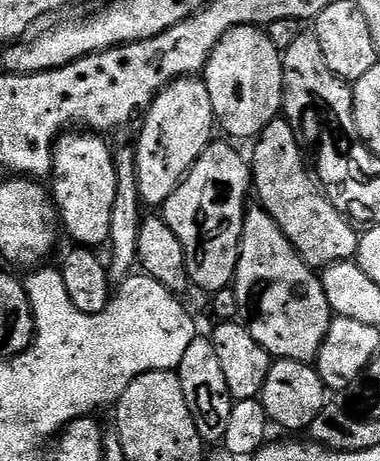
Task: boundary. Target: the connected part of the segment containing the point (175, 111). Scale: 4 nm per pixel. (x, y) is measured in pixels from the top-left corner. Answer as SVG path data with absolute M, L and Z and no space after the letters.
M181 78L163 88L153 100L143 117L144 129L140 132L140 141L134 144L136 149L136 173L138 174L138 190L140 199L145 205L163 206L174 194L174 190L183 182L188 171L198 162L198 158L213 143L212 124L217 123L214 110L210 106L210 90L206 90L203 79Z

